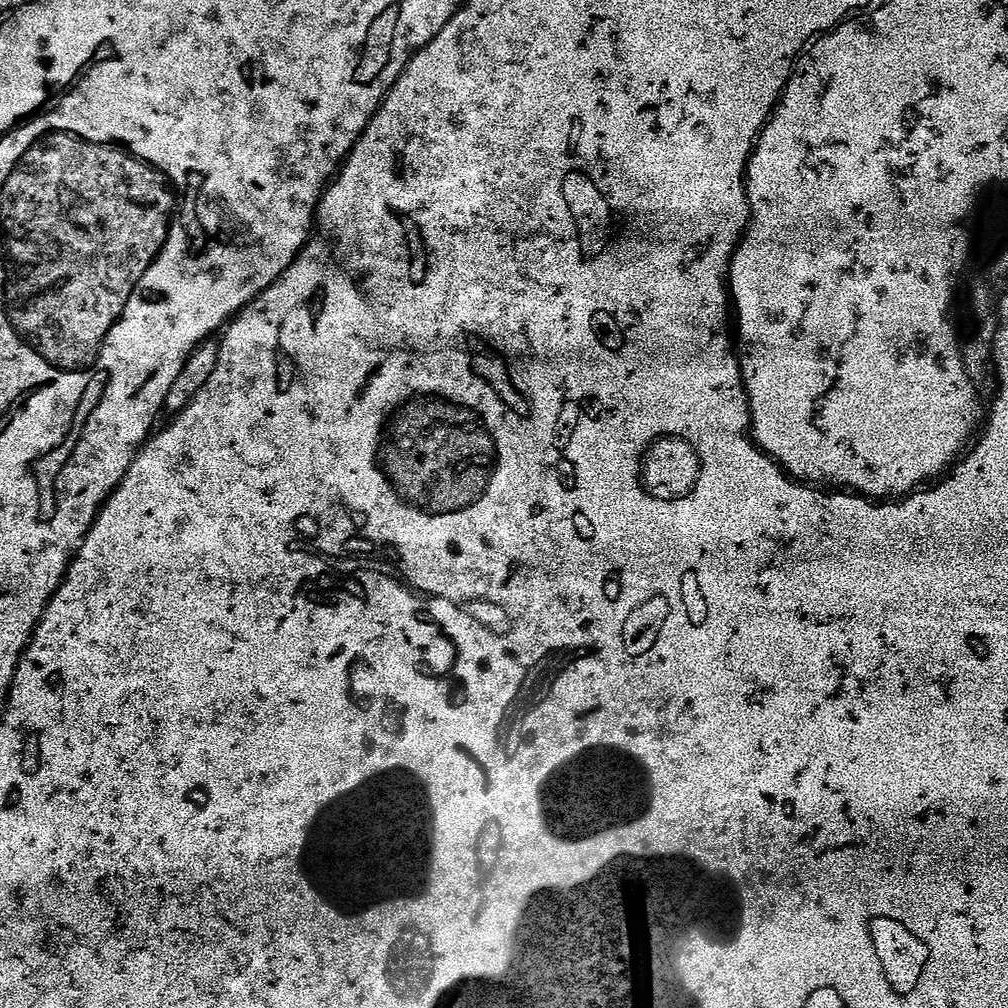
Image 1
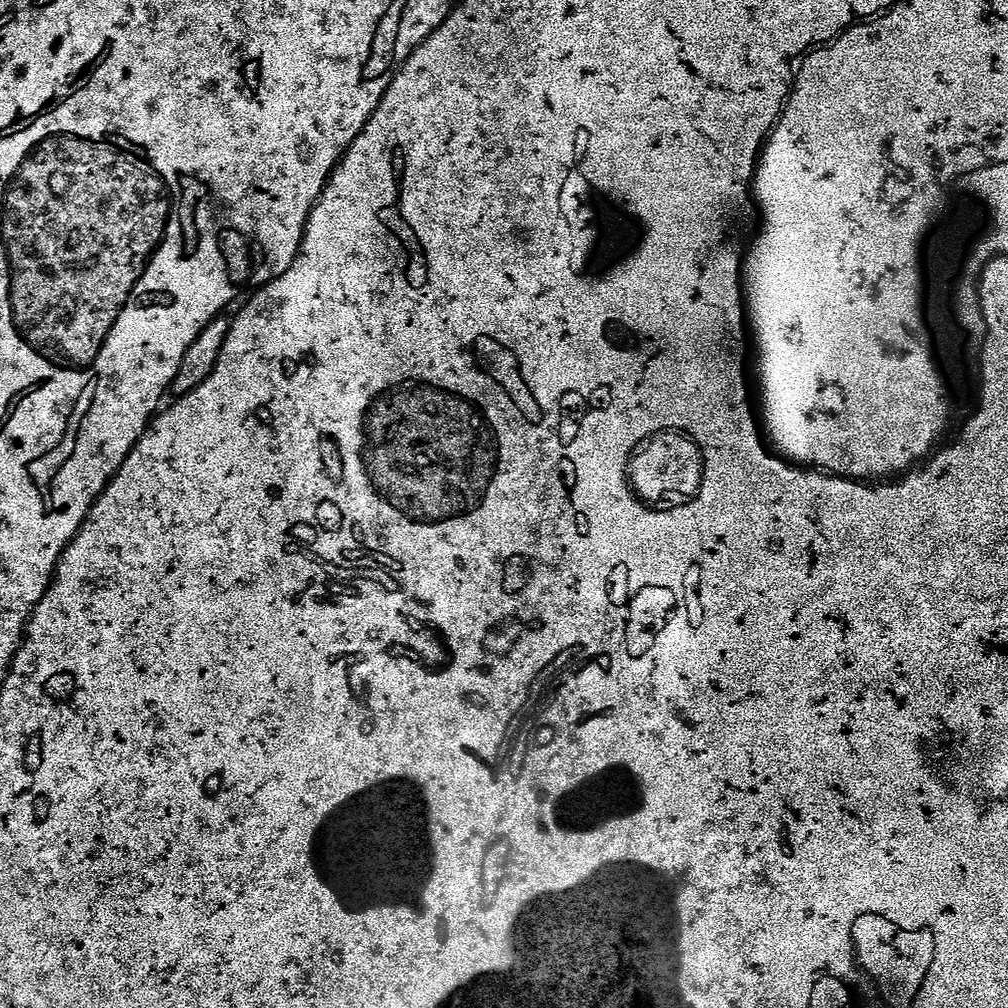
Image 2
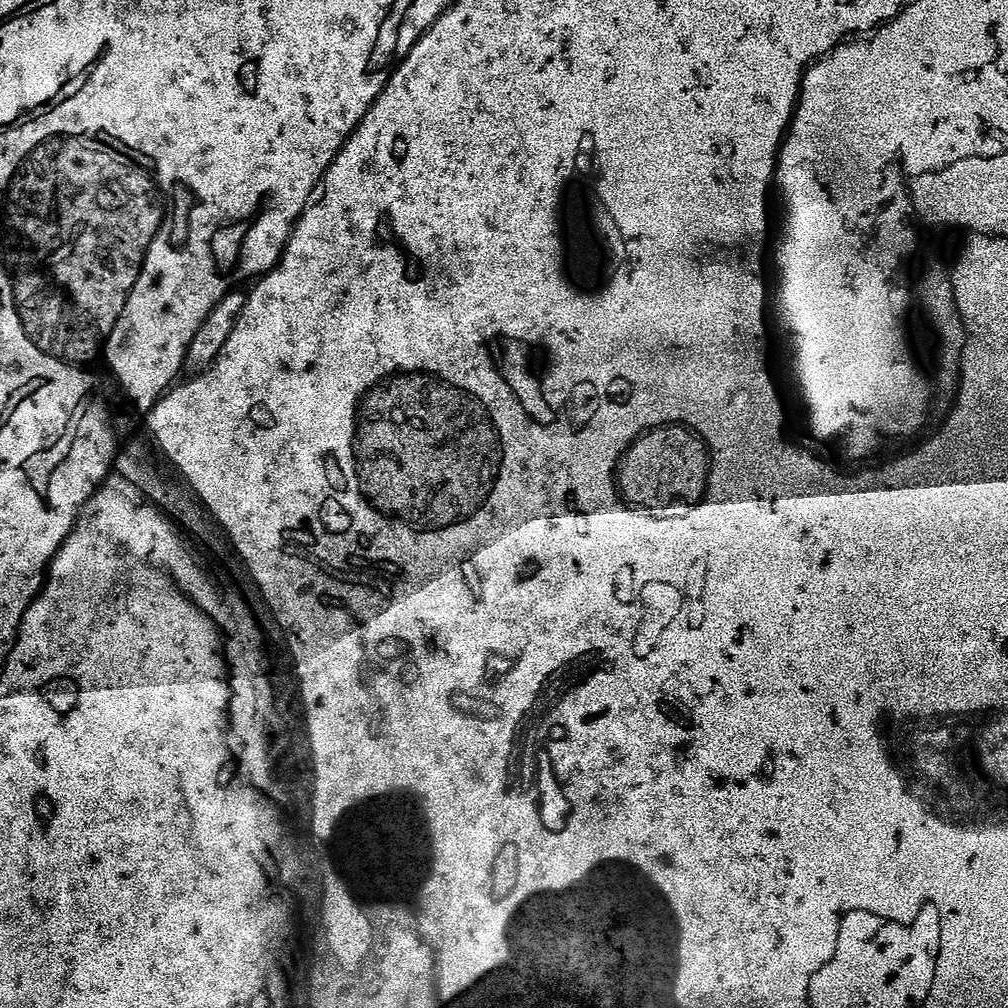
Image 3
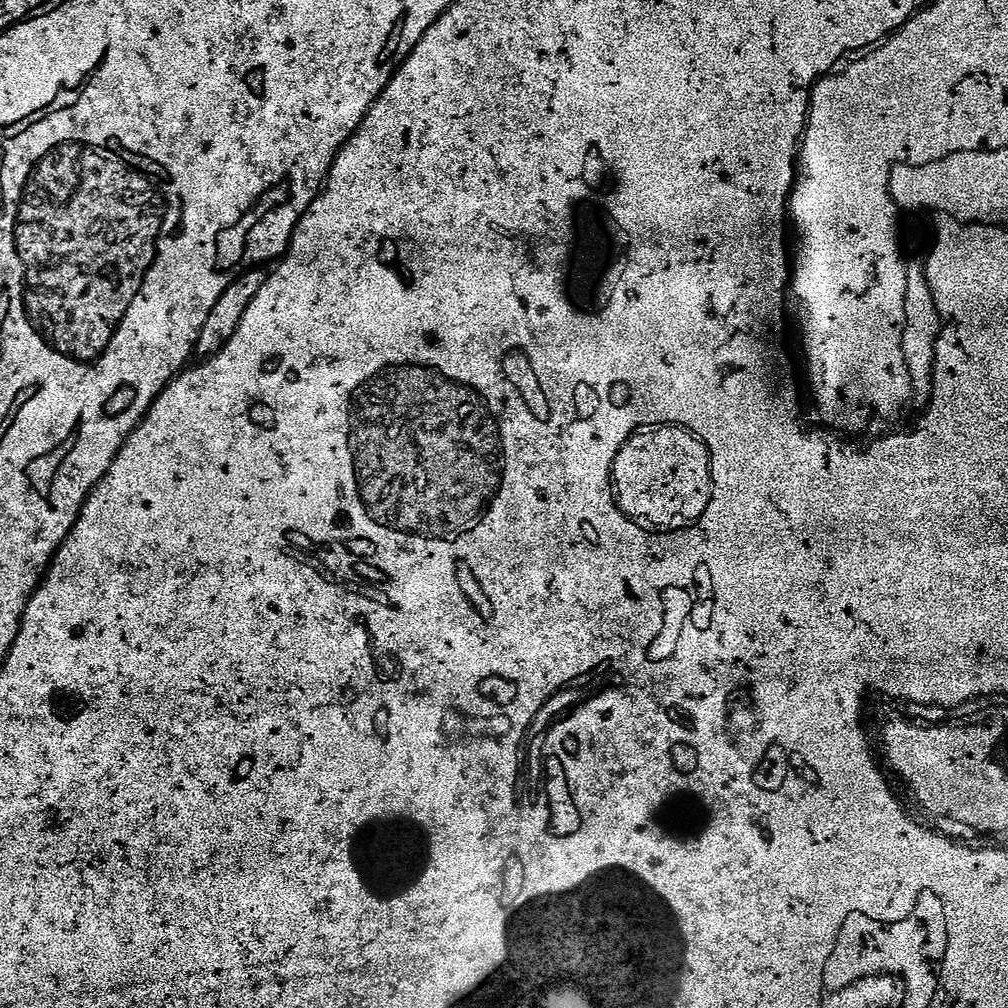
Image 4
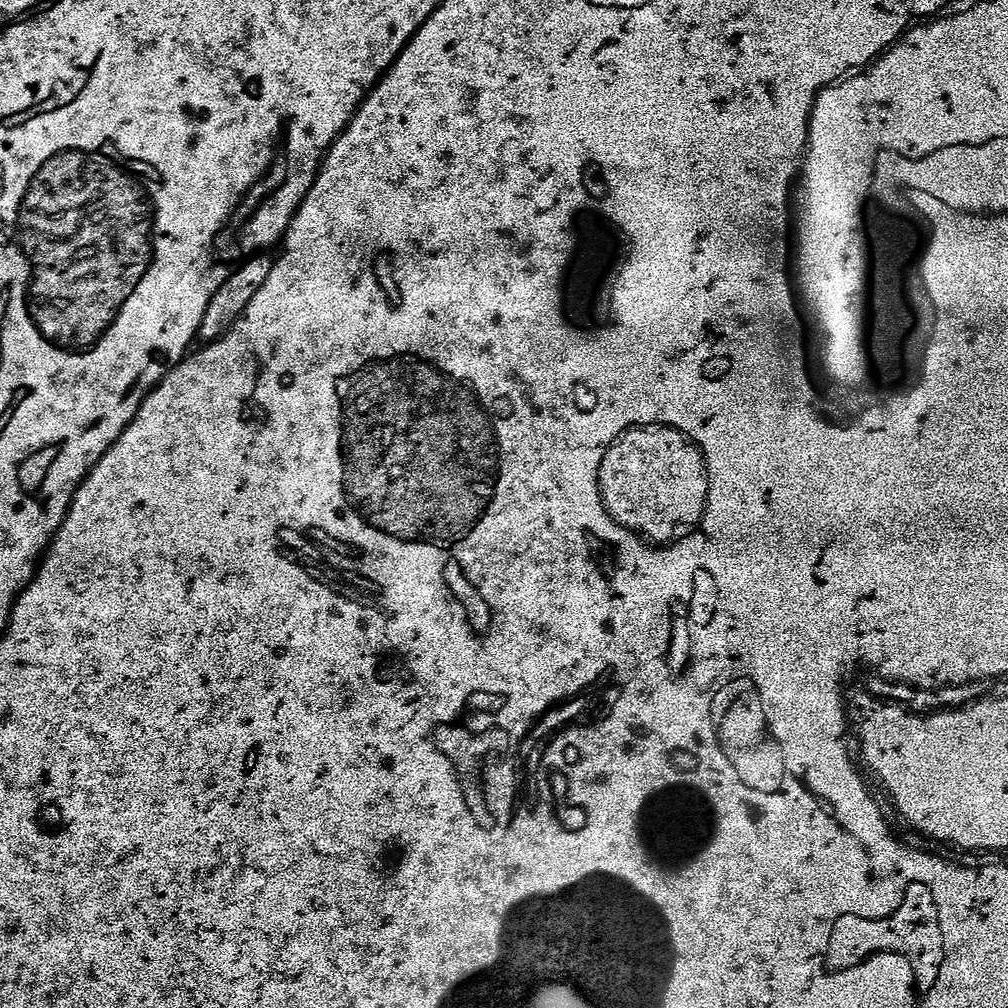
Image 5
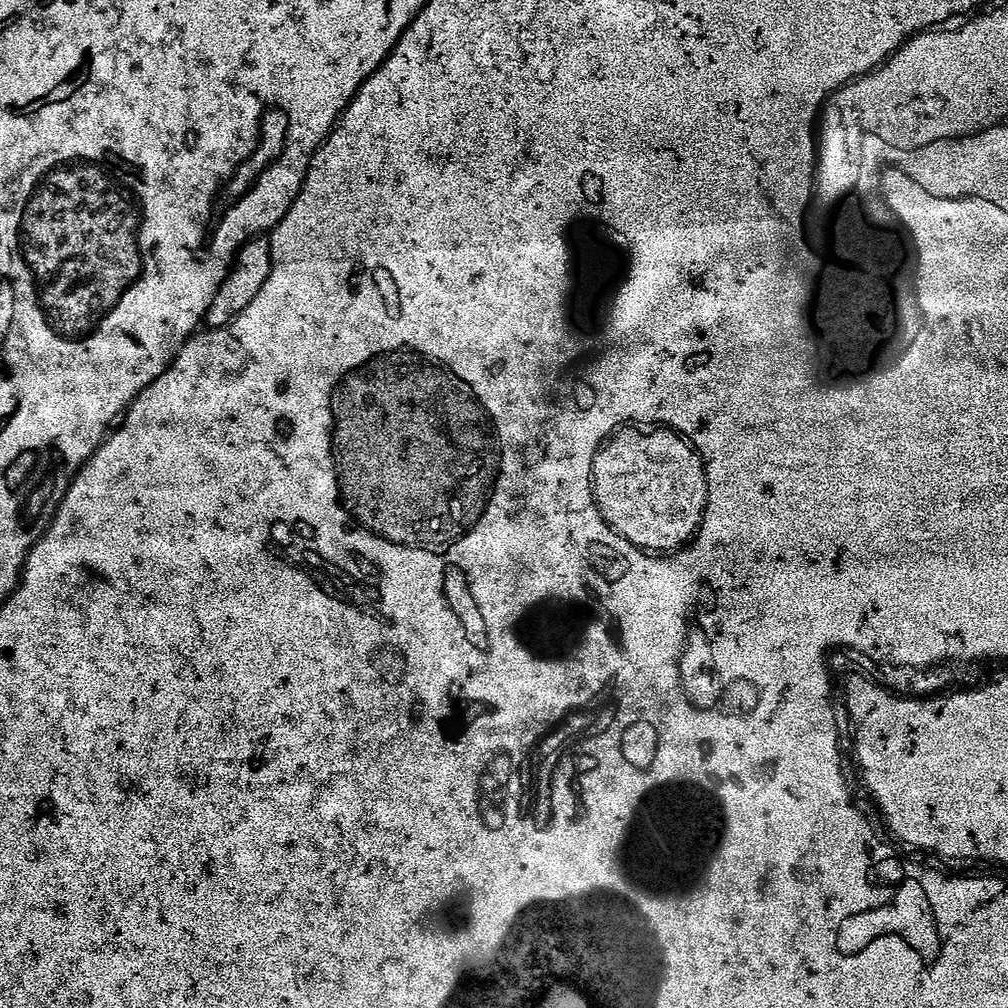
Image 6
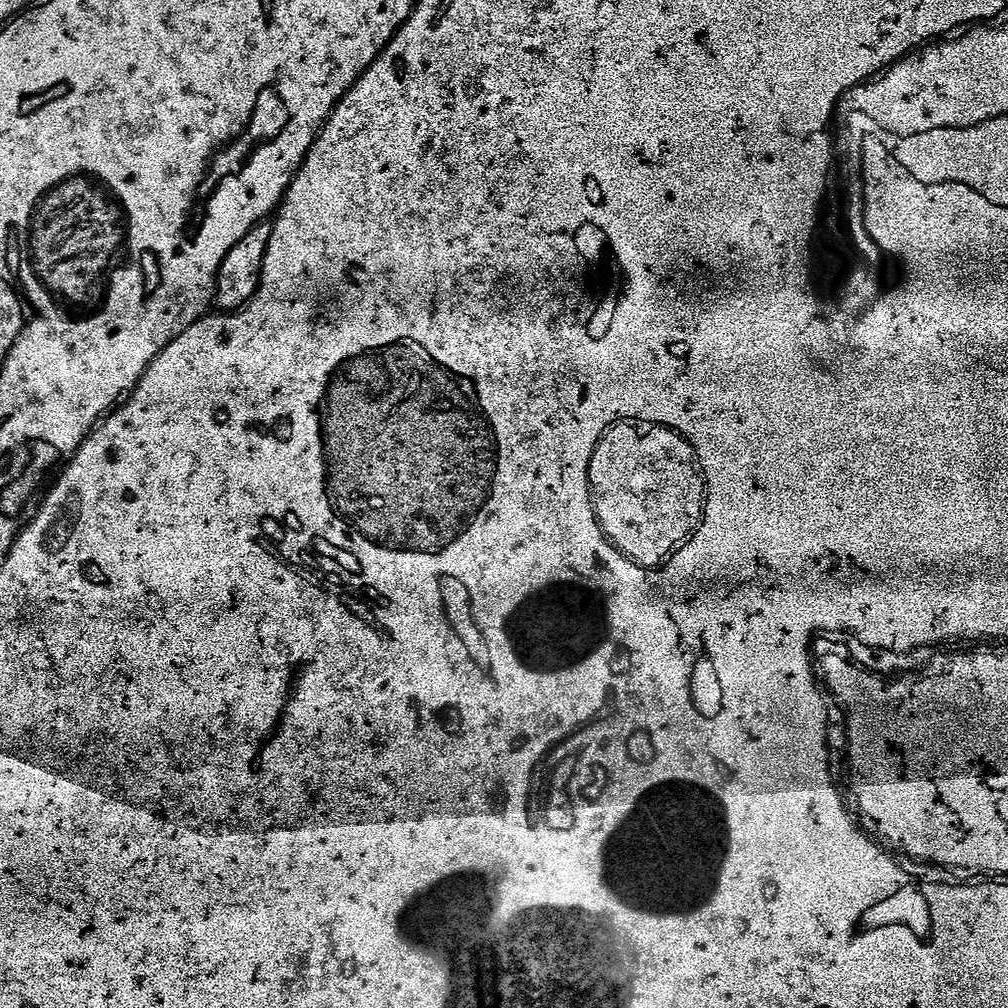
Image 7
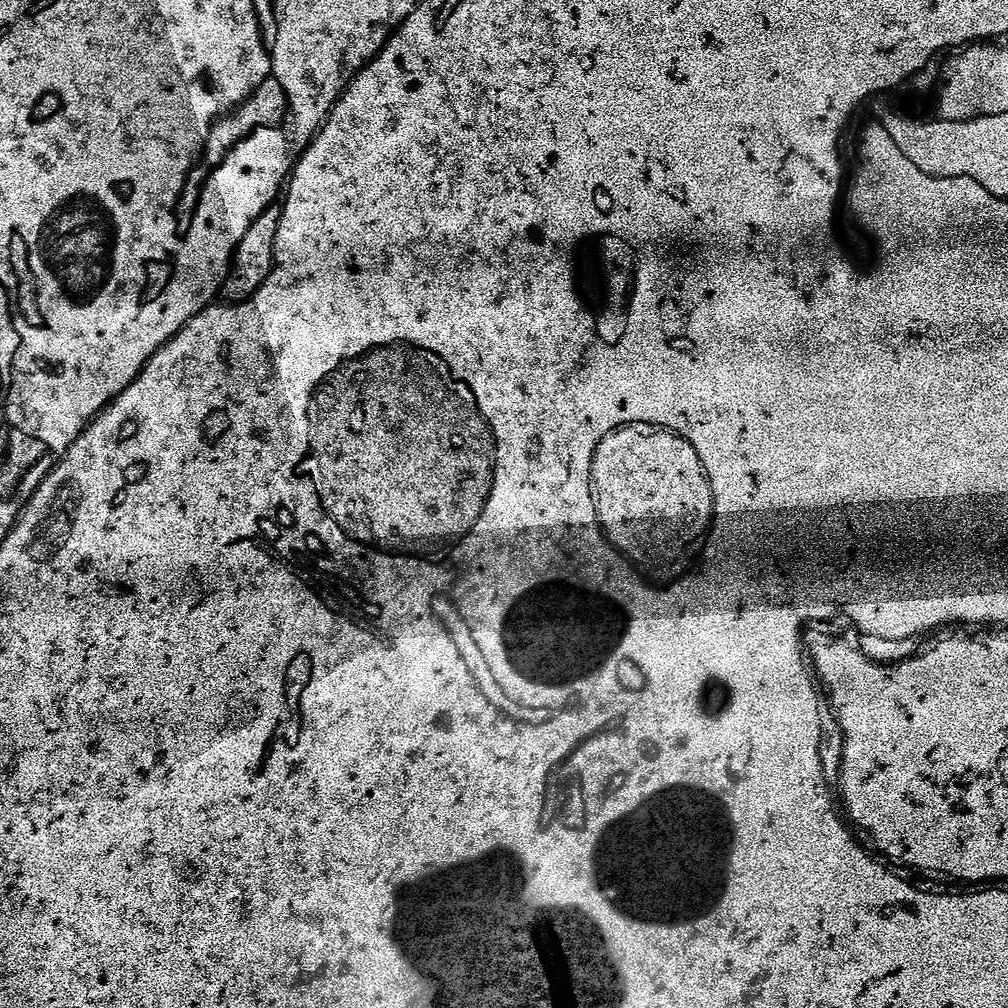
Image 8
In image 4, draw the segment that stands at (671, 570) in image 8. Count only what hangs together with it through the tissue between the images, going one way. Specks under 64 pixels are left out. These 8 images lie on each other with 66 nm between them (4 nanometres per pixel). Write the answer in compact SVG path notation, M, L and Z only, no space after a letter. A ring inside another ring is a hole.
M651 420L649 424L635 424L630 429L630 438L626 438L626 442L618 450L610 469L610 491L620 511L631 520L643 524L649 530L659 530L662 534L677 536L682 530L690 530L692 520L696 520L696 492L708 492L708 496L712 496L712 488L708 488L708 468L712 468L712 464L708 464L708 456L696 456L696 428L688 428L684 420ZM680 464L696 464L696 472L692 472L692 492L680 492Z

